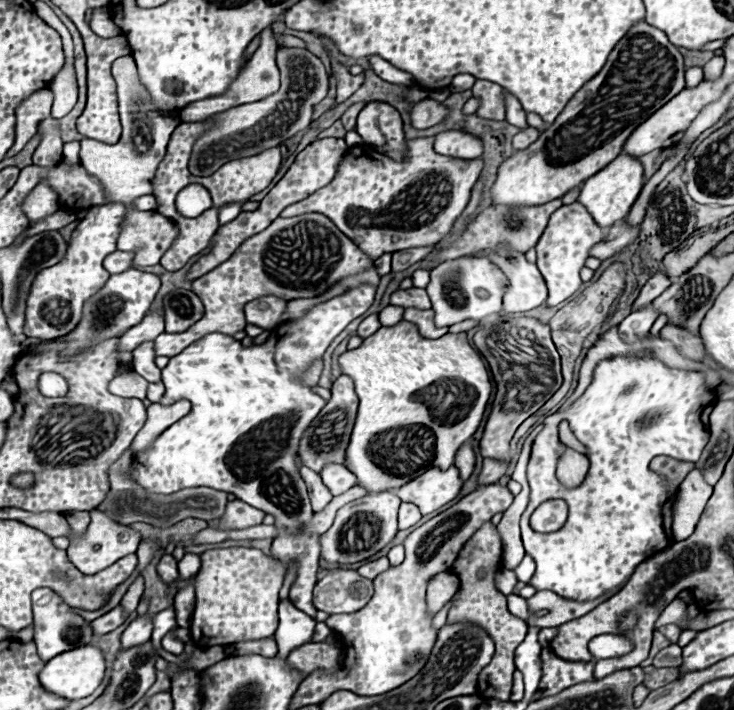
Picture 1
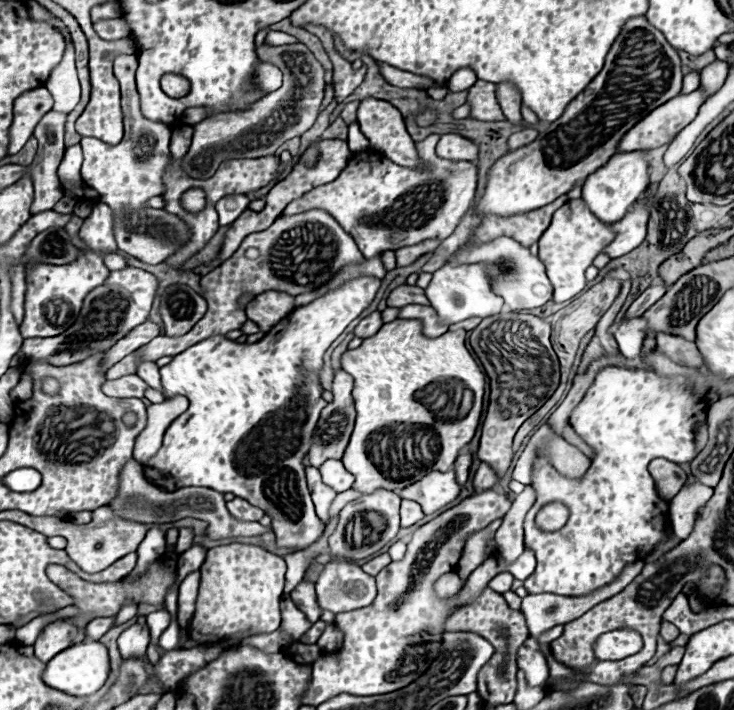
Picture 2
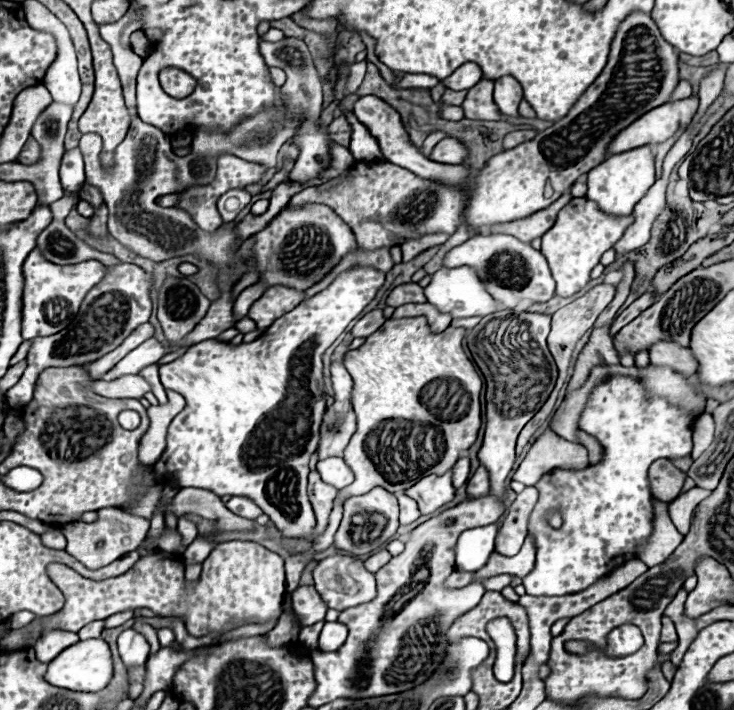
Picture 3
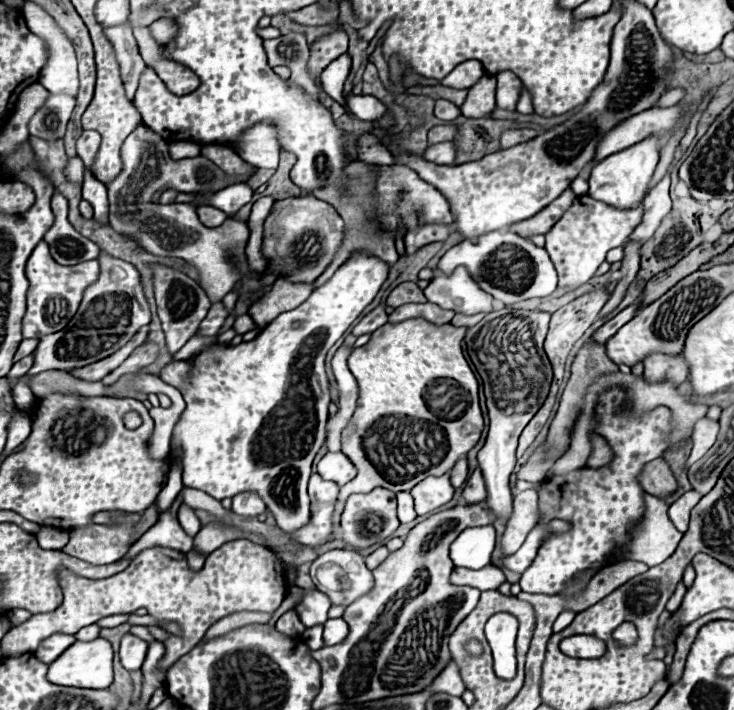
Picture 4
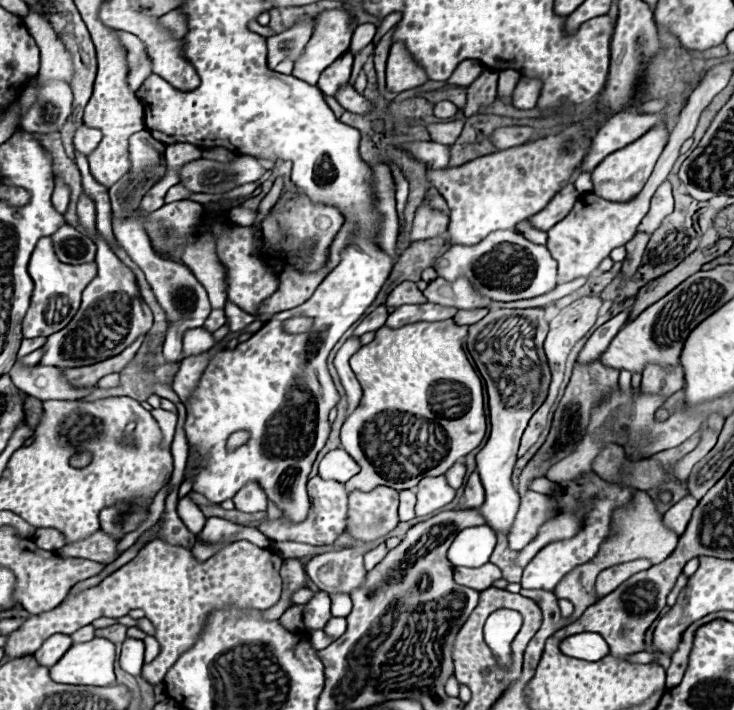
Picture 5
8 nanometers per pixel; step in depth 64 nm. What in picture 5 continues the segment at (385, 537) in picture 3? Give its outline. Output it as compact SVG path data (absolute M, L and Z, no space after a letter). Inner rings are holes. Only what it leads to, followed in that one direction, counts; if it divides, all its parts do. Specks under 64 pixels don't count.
M378 486L372 492L352 492L348 496L348 524L346 534L358 542L372 542L398 526L398 490Z

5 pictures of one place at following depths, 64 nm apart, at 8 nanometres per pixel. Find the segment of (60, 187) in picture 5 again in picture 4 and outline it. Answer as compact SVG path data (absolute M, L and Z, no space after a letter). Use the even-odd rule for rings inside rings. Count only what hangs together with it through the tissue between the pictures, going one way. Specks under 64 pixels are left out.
M62 194L52 198L54 226L44 234L44 242L50 248L50 256L62 266L74 266L86 260L94 260L100 256L100 250L94 242L80 236L66 220L68 216L68 200Z

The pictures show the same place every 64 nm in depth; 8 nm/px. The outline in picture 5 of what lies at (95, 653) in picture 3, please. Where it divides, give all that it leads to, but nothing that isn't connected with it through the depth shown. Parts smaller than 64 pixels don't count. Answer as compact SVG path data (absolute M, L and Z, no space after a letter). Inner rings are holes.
M94 638L84 644L74 644L50 668L50 678L58 684L76 686L112 686L116 648L106 638Z

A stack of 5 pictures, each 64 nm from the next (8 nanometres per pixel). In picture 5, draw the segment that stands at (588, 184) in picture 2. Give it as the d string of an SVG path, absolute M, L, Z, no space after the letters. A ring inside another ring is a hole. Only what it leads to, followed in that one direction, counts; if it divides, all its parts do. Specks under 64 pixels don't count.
M664 124L656 126L654 130L646 132L638 142L624 146L622 150L606 156L594 170L592 170L592 194L606 198L610 202L628 202L632 198L636 198L640 194L640 190L644 188L646 180L650 178L654 164L658 160L658 156L662 154L662 148L668 142L668 130Z

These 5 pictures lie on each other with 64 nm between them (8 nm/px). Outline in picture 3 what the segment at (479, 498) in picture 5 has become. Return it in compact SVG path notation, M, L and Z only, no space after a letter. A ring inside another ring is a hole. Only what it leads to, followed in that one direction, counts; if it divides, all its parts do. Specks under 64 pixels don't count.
M480 466L480 468L474 472L474 476L468 480L468 488L466 488L468 498L480 498L480 496L488 494L488 492L490 492L488 486L490 486L488 470L486 470L484 466Z

